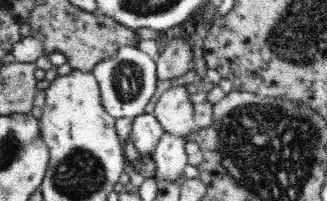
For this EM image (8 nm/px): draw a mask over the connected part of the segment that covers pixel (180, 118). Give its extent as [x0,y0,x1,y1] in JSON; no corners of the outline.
[152,83,197,140]

